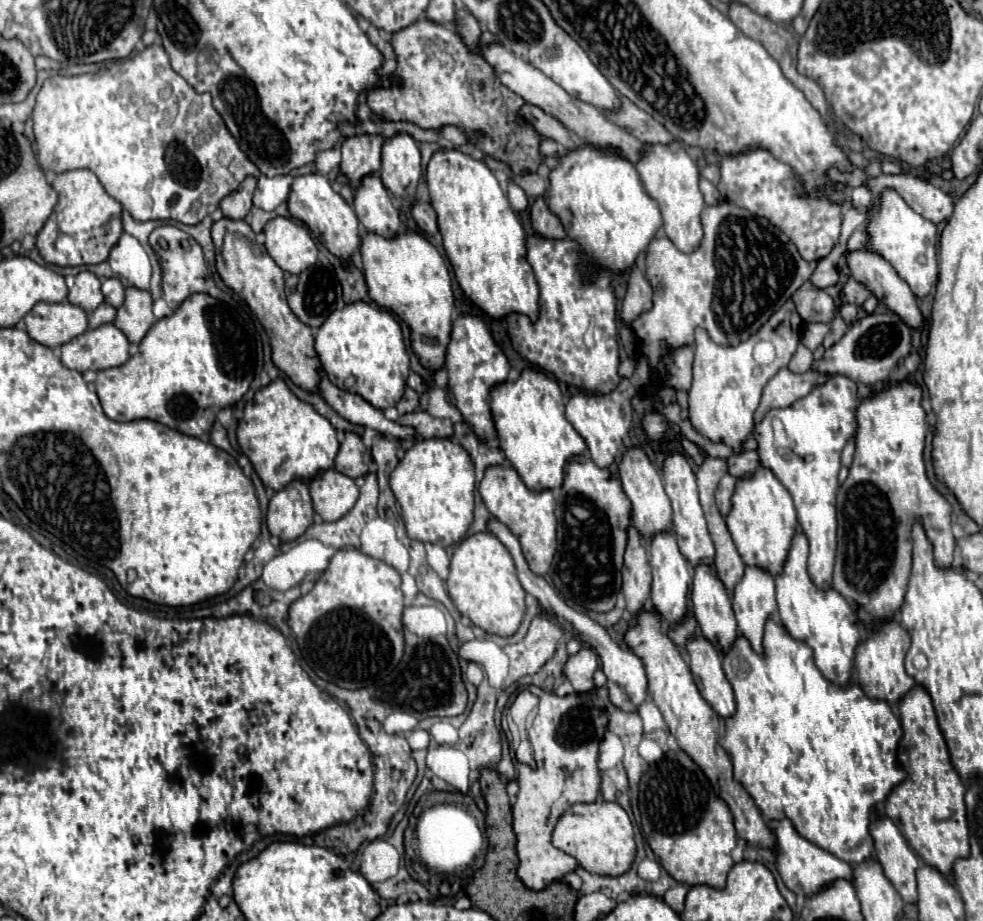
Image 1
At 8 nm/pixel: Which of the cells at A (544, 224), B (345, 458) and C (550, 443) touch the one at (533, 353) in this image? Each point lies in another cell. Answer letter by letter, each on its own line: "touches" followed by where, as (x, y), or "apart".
A: touches (549, 238)
B: apart
C: touches (546, 373)

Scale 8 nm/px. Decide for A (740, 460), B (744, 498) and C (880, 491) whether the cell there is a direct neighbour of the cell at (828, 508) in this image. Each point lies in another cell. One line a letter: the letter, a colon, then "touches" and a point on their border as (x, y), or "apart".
A: touches (759, 456)
B: touches (787, 492)
C: touches (836, 533)

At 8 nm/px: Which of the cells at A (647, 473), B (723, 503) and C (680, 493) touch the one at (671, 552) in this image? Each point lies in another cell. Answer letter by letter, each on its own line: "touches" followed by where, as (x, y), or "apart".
A: touches (660, 532)
B: apart
C: touches (681, 552)

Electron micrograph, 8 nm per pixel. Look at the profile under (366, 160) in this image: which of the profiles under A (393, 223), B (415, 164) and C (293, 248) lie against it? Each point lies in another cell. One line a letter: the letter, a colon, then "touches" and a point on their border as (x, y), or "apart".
A: touches (363, 178)
B: touches (380, 156)
C: apart

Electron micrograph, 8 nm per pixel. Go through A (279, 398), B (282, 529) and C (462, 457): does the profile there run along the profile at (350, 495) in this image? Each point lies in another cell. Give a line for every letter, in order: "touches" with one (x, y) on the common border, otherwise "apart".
A: touches (321, 473)
B: touches (311, 500)
C: apart

